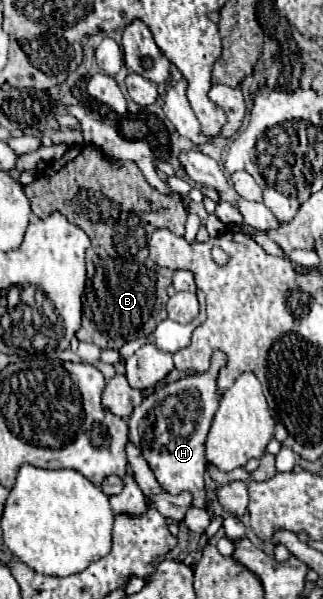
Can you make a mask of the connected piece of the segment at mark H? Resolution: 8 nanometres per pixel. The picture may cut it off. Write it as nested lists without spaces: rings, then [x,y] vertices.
[[[210,366],[204,374],[192,374],[154,390],[128,420],[128,438],[140,448],[160,486],[170,494],[190,492],[194,496],[192,504],[200,508],[206,508],[204,470],[208,462],[204,458],[204,442],[220,402],[220,394],[216,394],[216,374],[218,368]]]

